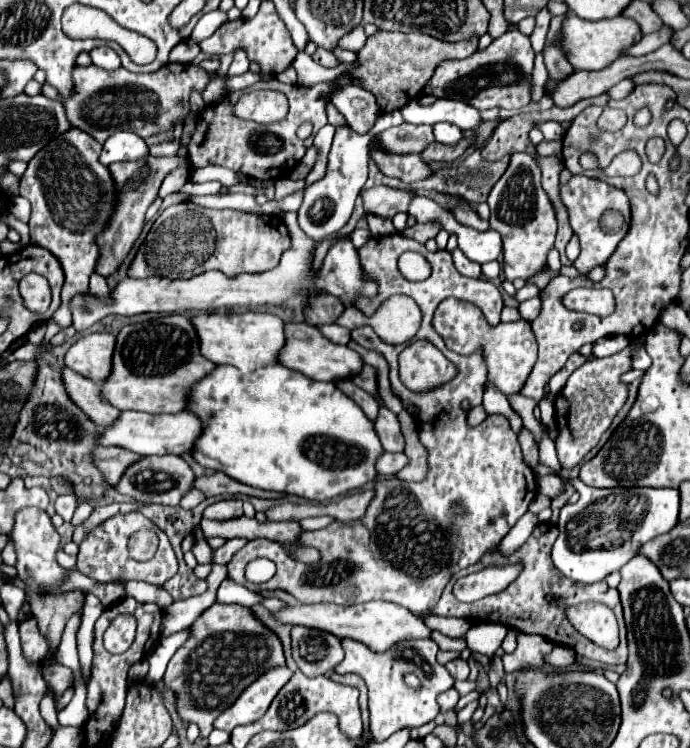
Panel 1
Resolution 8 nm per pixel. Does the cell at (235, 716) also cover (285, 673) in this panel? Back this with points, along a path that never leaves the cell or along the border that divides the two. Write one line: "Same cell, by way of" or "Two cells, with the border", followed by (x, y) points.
Same cell, by way of (251, 707)

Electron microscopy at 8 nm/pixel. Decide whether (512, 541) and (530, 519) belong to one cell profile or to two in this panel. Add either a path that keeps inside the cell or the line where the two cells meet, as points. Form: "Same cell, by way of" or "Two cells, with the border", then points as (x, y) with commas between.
Same cell, by way of (522, 530)

